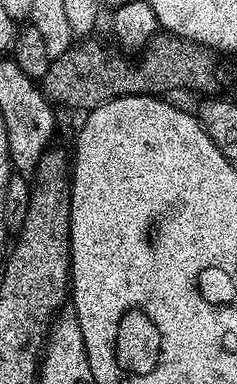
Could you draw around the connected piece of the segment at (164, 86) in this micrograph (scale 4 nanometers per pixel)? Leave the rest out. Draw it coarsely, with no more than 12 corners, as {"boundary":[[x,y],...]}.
{"boundary":[[160,30],[137,64],[77,43],[49,63],[53,105],[219,93],[221,57]]}

